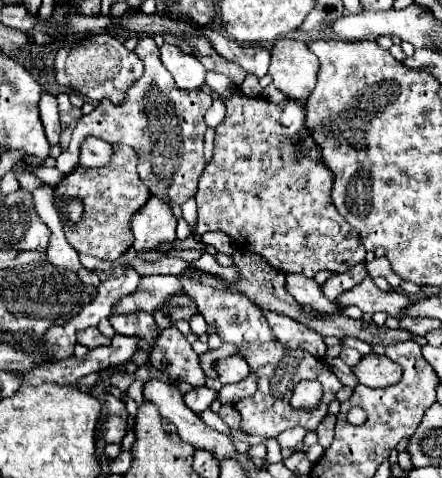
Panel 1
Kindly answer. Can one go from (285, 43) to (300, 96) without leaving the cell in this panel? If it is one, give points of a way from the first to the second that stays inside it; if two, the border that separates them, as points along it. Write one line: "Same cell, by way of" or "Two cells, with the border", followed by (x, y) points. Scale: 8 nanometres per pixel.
Same cell, by way of (291, 70)

